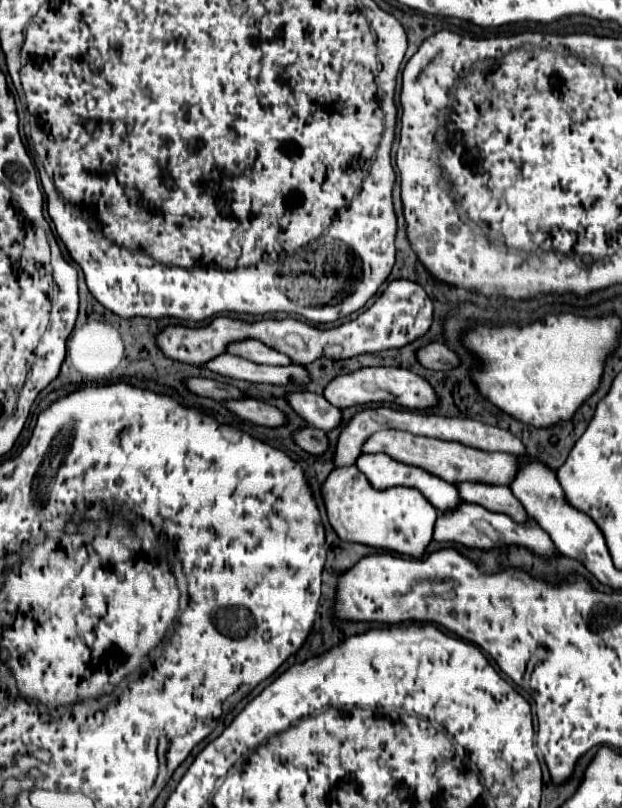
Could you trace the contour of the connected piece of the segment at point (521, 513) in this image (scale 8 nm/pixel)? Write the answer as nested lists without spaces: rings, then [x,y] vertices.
[[[459,483],[457,489],[463,501],[477,503],[495,513],[507,513],[515,521],[527,519],[523,505],[513,497],[509,487],[489,487],[487,483]]]

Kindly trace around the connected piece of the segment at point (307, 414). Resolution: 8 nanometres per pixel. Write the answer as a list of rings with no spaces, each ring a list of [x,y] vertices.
[[[291,391],[285,395],[291,409],[301,415],[309,425],[331,431],[341,421],[341,411],[333,407],[323,395],[309,393],[309,391]]]

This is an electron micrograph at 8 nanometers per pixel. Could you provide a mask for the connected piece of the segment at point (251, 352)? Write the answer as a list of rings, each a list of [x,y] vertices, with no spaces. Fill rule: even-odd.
[[[241,339],[237,343],[229,343],[229,353],[239,355],[253,363],[263,363],[263,365],[289,365],[291,363],[287,355],[281,355],[279,351],[267,347],[265,343],[257,339]]]

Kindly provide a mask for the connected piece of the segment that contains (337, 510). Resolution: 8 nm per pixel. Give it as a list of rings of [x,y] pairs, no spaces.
[[[349,465],[337,467],[327,475],[321,487],[321,497],[325,503],[327,519],[343,541],[365,543],[411,557],[421,557],[431,541],[437,509],[417,489],[391,487],[377,491],[355,465]]]

